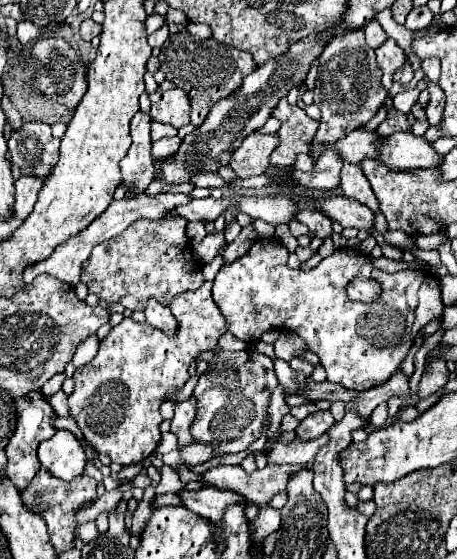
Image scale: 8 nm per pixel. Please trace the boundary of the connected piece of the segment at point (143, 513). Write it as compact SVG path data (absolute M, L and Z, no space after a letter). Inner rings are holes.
M155 487L145 489L143 501L139 503L139 507L133 513L131 533L137 538L143 533L143 525L147 523L147 517L151 517L151 505L149 505L149 501L153 499L153 495L155 495Z

